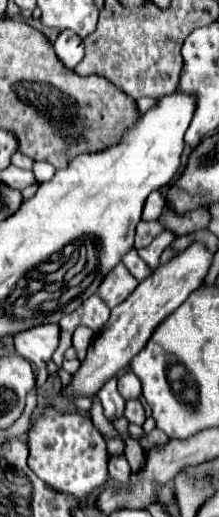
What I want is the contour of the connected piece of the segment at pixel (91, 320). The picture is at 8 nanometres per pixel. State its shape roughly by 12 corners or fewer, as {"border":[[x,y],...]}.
{"border":[[98,294],[58,322],[60,344],[52,360],[62,368],[76,326],[100,332],[110,308]]}

